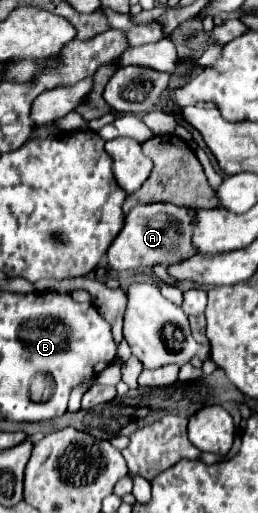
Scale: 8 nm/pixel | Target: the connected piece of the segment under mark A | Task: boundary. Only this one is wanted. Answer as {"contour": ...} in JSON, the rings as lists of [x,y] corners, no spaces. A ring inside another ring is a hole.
{"contour":[[[157,202],[157,204],[145,204],[135,206],[125,220],[123,230],[113,240],[113,244],[107,250],[107,264],[115,272],[123,270],[137,270],[141,266],[173,266],[181,264],[187,258],[193,256],[193,210],[185,206],[175,206],[169,202]]]}

